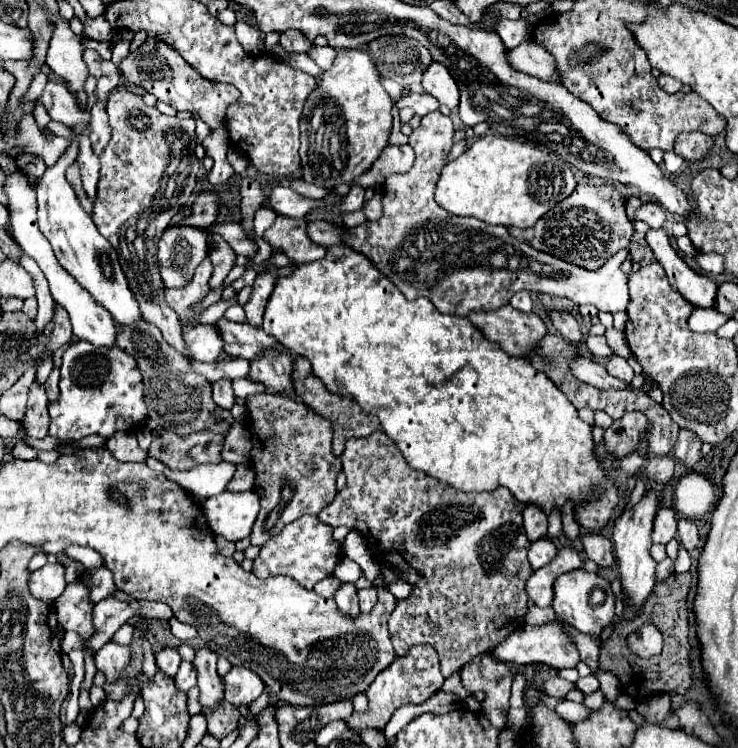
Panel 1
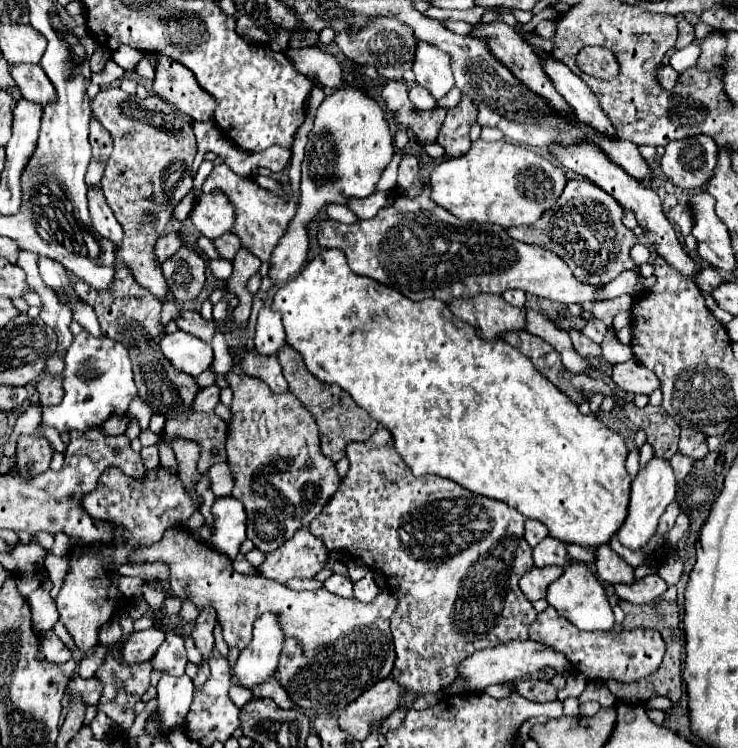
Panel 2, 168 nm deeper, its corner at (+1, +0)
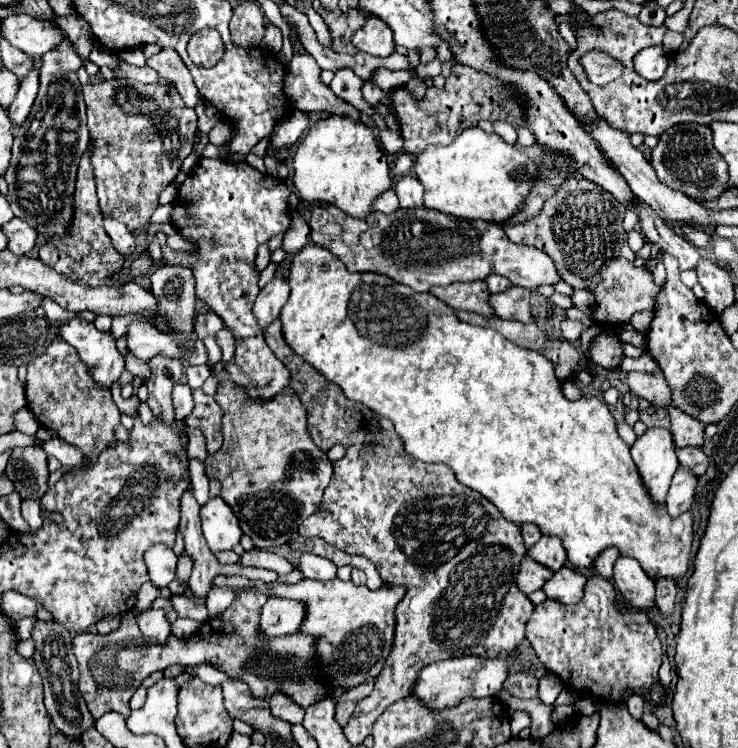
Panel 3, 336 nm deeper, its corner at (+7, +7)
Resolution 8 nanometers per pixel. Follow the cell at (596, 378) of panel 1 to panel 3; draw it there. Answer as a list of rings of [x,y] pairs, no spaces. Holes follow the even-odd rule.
[[[510,285],[508,291],[490,295],[490,307],[496,317],[500,319],[514,319],[520,323],[534,323],[530,313],[530,291],[524,287]]]

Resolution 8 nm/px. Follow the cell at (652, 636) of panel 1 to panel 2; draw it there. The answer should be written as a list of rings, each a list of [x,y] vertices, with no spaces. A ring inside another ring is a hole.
[[[552,606],[536,616],[530,624],[530,638],[536,642],[550,644],[558,652],[566,654],[574,668],[586,674],[588,680],[608,680],[616,678],[620,682],[636,682],[644,676],[650,676],[662,662],[666,644],[658,630],[636,628],[636,630],[606,630],[606,632],[582,632],[566,618],[556,614]]]

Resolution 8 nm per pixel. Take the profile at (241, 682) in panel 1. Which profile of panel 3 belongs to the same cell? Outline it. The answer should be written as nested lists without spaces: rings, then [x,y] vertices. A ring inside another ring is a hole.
[[[270,597],[260,613],[260,631],[264,637],[292,635],[304,621],[304,603],[296,599]]]

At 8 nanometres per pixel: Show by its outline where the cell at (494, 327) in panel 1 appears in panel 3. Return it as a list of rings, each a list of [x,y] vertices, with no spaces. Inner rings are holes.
[[[472,281],[472,283],[452,283],[448,287],[432,287],[430,291],[434,297],[450,305],[452,309],[474,311],[484,317],[492,317],[492,309],[488,305],[490,291],[486,281]]]

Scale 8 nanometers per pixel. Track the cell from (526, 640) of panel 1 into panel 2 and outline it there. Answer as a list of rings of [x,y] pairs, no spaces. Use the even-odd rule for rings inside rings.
[[[522,640],[522,642],[506,642],[502,646],[494,646],[490,650],[478,650],[470,658],[466,658],[460,666],[460,676],[466,678],[466,690],[468,692],[480,692],[482,688],[490,684],[504,684],[504,682],[514,682],[516,678],[524,674],[532,674],[544,668],[554,668],[562,676],[572,674],[570,660],[564,654],[558,654],[552,646],[534,642],[534,640]]]

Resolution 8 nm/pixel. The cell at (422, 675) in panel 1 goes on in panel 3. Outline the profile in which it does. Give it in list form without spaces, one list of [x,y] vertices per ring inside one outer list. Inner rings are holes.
[[[360,683],[348,691],[342,691],[336,699],[336,721],[340,723],[340,727],[344,727],[348,723],[348,719],[354,713],[354,707],[358,705],[358,701],[362,701],[364,697],[370,695],[374,683]]]

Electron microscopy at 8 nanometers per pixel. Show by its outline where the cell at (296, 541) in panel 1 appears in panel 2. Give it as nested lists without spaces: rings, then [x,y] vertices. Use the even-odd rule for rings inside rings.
[[[298,528],[294,538],[286,540],[278,550],[266,554],[258,574],[286,584],[292,578],[314,578],[328,566],[328,550],[320,538],[310,534],[310,528]]]

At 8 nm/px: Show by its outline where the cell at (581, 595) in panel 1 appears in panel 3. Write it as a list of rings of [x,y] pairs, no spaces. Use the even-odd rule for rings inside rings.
[[[562,567],[552,575],[550,581],[546,581],[542,591],[546,593],[548,599],[554,599],[564,605],[572,605],[582,599],[584,583],[586,583],[586,577],[580,571],[572,567]]]

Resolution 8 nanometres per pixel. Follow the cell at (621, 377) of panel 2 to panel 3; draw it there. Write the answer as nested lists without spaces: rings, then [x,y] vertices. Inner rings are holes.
[[[662,371],[656,373],[626,373],[624,383],[630,387],[630,391],[646,401],[650,401],[650,405],[654,407],[670,407],[672,405],[672,395],[670,395],[670,387],[662,375]]]

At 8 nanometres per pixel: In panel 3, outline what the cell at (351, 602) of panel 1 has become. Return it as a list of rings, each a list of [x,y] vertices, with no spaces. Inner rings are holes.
[[[302,553],[296,563],[296,569],[300,569],[306,579],[330,581],[336,577],[336,565],[330,559],[318,557],[314,553]]]

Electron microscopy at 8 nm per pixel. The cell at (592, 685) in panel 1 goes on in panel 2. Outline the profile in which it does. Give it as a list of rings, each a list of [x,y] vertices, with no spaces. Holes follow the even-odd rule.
[[[588,682],[586,684],[586,690],[580,694],[578,700],[580,702],[596,700],[602,706],[614,706],[614,702],[616,702],[616,698],[610,694],[610,690],[608,690],[608,686],[604,682]]]

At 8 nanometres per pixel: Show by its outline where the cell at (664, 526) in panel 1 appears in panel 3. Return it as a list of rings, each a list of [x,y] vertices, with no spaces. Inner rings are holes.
[[[678,467],[676,475],[672,479],[668,497],[666,497],[668,513],[672,517],[678,517],[692,507],[696,485],[698,485],[698,477],[692,475],[692,471],[686,471],[686,467]]]

